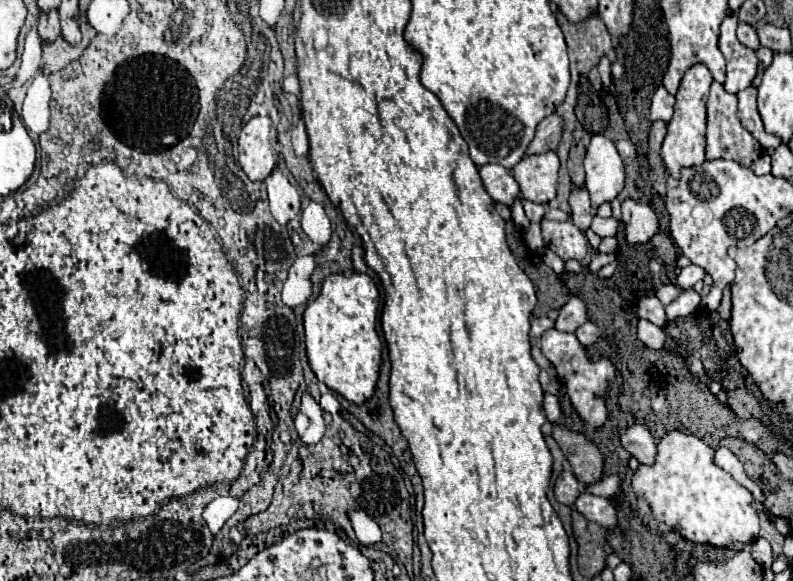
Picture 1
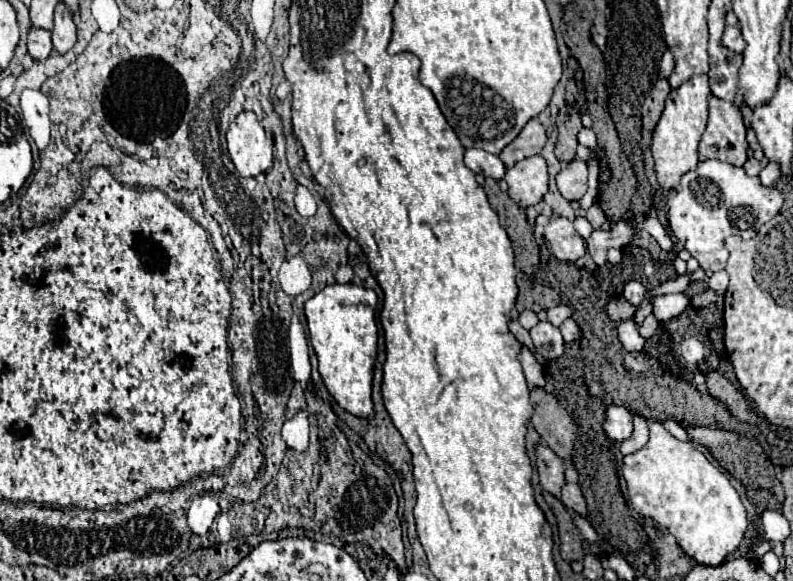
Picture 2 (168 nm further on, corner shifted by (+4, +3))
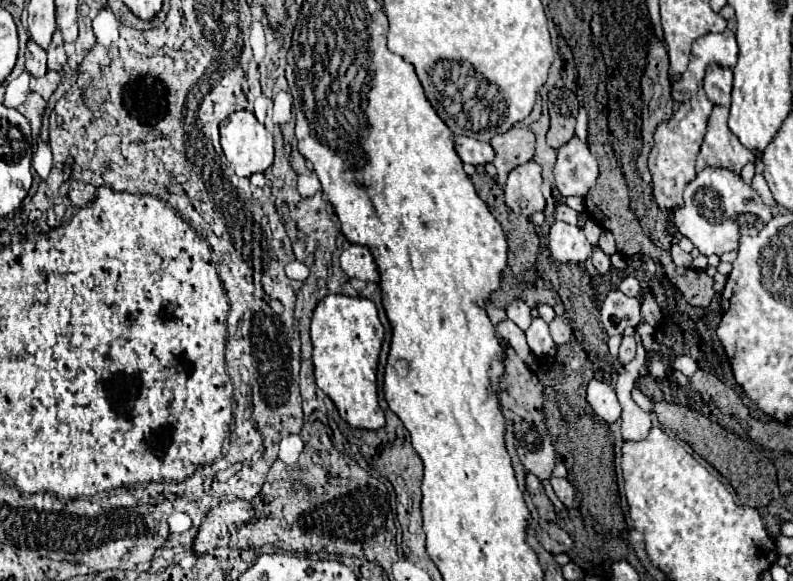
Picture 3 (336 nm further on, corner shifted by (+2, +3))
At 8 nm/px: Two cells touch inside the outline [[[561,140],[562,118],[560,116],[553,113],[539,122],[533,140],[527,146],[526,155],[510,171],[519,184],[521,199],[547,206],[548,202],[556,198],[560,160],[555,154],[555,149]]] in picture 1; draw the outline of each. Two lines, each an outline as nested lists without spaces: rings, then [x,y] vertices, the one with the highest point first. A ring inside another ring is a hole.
[[[553,113],[539,122],[533,140],[527,146],[526,155],[555,151],[562,140],[562,118]]]
[[[555,151],[525,155],[511,168],[519,184],[521,199],[548,205],[557,195],[560,160]]]

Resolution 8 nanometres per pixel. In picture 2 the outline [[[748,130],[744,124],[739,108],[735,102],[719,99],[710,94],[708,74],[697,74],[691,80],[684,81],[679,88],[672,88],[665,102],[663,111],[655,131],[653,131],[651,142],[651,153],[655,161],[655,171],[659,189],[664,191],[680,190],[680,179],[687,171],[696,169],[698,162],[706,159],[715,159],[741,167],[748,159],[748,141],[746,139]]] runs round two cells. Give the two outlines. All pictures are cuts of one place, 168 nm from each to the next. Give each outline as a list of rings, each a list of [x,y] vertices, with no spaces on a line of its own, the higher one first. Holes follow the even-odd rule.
[[[697,74],[684,81],[679,88],[672,88],[651,142],[651,153],[659,189],[680,190],[680,179],[687,171],[698,165],[698,146],[708,120],[708,95],[710,94],[708,74]]]
[[[708,95],[708,120],[698,146],[698,162],[715,159],[741,167],[748,159],[748,130],[735,102]]]

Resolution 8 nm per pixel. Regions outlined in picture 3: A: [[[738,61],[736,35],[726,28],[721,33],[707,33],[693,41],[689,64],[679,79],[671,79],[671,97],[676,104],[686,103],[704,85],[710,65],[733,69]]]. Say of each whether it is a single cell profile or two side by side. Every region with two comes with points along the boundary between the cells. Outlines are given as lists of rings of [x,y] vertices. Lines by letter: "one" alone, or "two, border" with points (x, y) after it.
A: one

